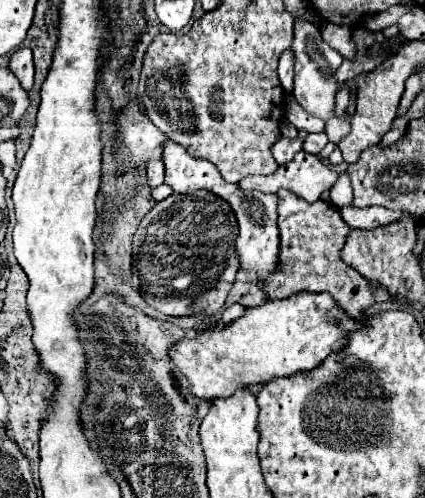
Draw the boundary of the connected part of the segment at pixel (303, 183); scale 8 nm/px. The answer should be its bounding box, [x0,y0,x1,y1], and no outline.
[238,152,338,202]

